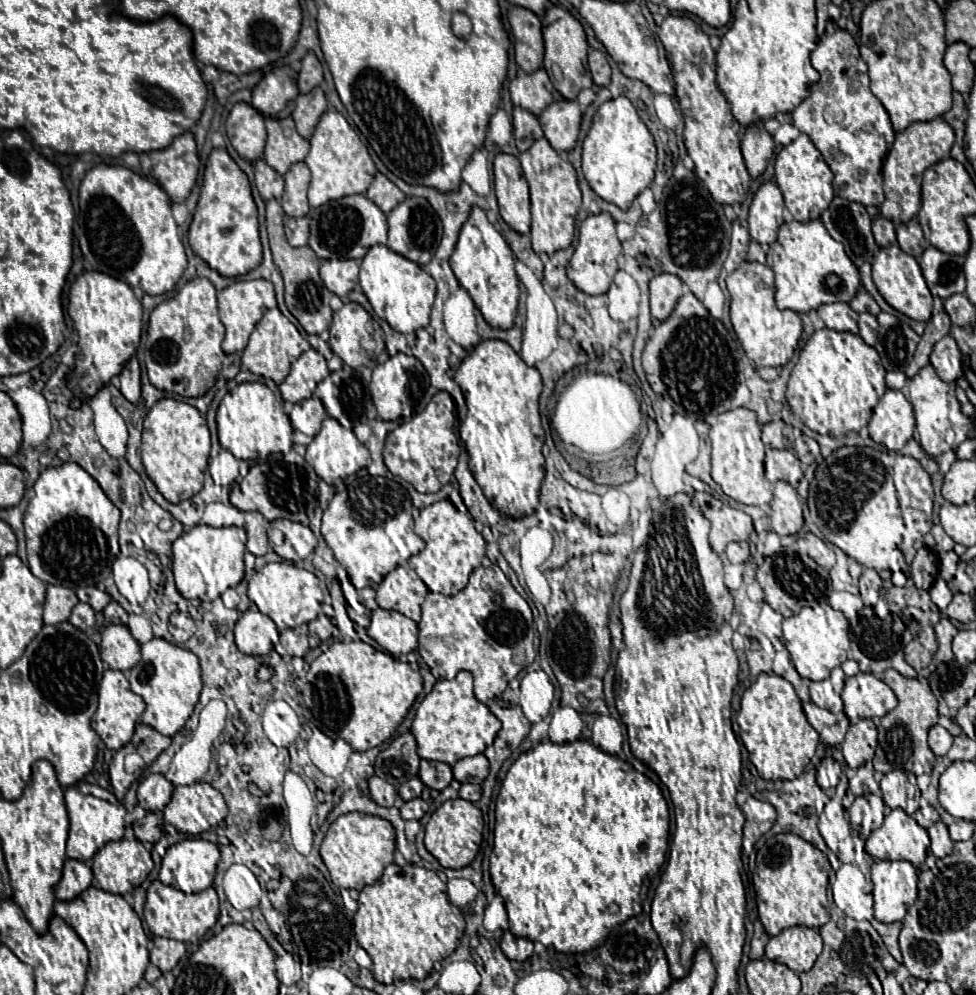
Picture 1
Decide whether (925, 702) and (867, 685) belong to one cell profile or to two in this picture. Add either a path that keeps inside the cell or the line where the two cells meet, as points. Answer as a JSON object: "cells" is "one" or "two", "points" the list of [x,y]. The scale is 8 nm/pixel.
{"cells":"two","points":[[877,720],[894,710],[898,705],[896,695],[881,678]]}

